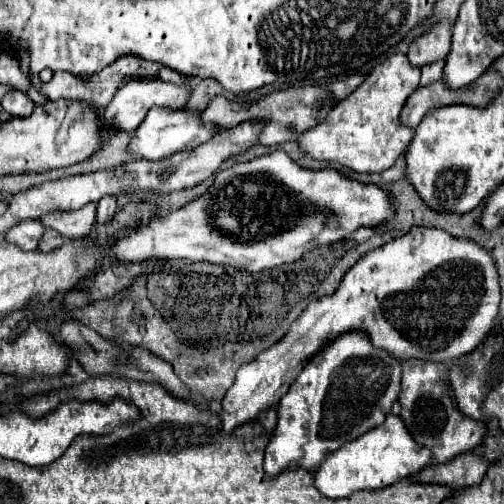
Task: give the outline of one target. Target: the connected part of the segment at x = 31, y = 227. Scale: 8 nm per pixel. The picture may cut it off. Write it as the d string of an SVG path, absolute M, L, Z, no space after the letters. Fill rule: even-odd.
M22 221L6 233L6 241L18 245L22 251L36 251L44 227L40 221Z

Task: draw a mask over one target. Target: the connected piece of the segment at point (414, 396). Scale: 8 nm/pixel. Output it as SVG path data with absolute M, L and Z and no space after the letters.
M408 359L402 365L402 393L400 393L400 417L404 419L408 431L412 433L414 441L430 447L436 461L450 461L456 455L468 453L482 445L486 435L486 423L474 421L466 417L452 395L452 387L448 381L448 367L446 363L434 363L434 361L420 361L420 359Z

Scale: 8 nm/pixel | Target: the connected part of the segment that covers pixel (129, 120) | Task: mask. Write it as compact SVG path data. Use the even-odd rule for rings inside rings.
M132 79L120 87L120 91L114 95L110 105L102 113L102 121L118 131L134 131L146 117L146 113L152 107L178 107L182 109L192 95L192 89L178 83L166 83L160 79Z

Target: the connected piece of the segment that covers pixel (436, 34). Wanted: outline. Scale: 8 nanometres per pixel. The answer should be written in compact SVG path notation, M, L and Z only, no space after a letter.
M440 21L430 31L416 37L410 43L406 55L414 67L430 65L448 55L450 43L452 43L452 25L448 21Z

